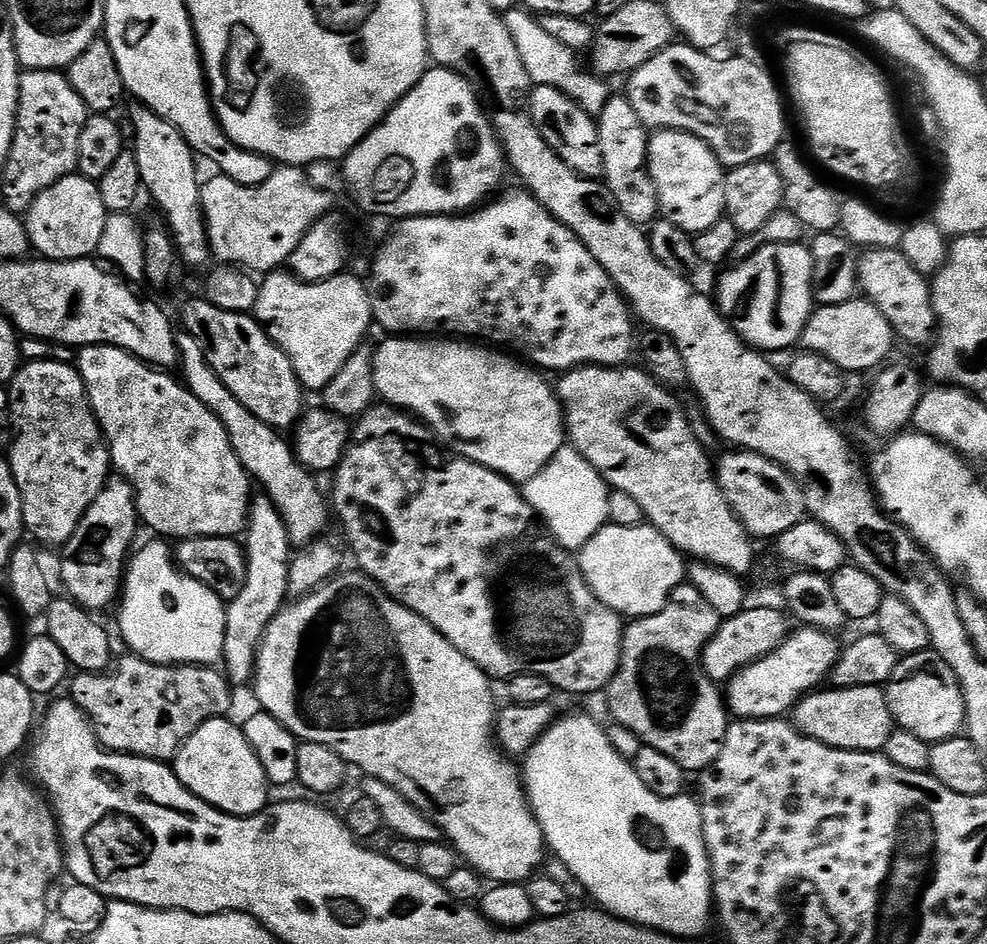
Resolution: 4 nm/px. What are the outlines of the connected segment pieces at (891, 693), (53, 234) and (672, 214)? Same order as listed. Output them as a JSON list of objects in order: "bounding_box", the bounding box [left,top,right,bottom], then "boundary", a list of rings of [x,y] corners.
[{"bounding_box":[884,652,965,744],"boundary":[[[915,652],[904,656],[884,688],[893,721],[899,727],[918,734],[927,744],[937,744],[961,735],[965,727],[964,695],[958,678],[937,652]]]},{"bounding_box":[26,174,109,260],"boundary":[[[79,174],[63,176],[42,190],[26,213],[28,243],[41,257],[50,260],[82,260],[97,251],[109,212],[102,206],[99,183]]]},{"bounding_box":[648,128,725,234],"boundary":[[[661,128],[649,135],[648,173],[658,194],[660,216],[674,226],[682,226],[682,230],[693,234],[710,230],[725,215],[725,171],[711,146],[693,132]]]}]

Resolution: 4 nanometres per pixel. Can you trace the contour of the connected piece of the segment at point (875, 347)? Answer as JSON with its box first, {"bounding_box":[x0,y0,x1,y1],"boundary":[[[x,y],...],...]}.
{"bounding_box":[802,298,894,374],"boundary":[[[853,298],[841,304],[822,304],[806,322],[802,344],[809,352],[817,352],[834,362],[846,374],[879,369],[892,352],[894,333],[882,310],[866,298]]]}

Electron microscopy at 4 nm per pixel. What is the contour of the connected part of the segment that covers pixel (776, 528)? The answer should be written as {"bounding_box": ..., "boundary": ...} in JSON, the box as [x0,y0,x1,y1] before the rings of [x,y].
{"bounding_box":[714,450,805,538],"boundary":[[[728,450],[720,464],[718,460],[714,471],[726,502],[732,507],[733,514],[743,522],[749,537],[775,538],[805,519],[804,492],[796,483],[796,478],[757,452]]]}

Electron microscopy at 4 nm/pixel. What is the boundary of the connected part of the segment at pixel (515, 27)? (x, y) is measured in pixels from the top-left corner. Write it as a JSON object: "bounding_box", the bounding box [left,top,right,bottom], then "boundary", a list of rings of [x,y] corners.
{"bounding_box":[503,6,614,118],"boundary":[[[517,6],[503,13],[506,30],[510,30],[510,38],[514,38],[514,46],[518,46],[518,55],[522,57],[522,66],[526,66],[526,74],[532,79],[533,85],[554,86],[554,90],[562,90],[586,114],[599,118],[602,110],[606,110],[606,102],[614,94],[609,81],[603,76],[580,65],[581,57],[570,50],[570,46],[562,46],[558,38],[546,34],[542,30],[539,19],[533,13]]]}

